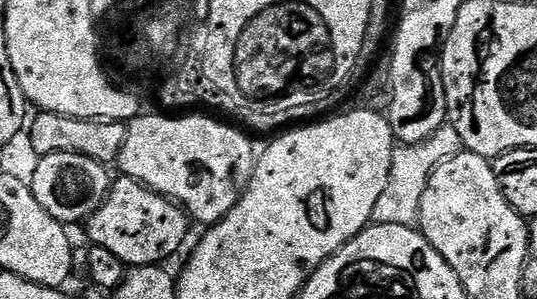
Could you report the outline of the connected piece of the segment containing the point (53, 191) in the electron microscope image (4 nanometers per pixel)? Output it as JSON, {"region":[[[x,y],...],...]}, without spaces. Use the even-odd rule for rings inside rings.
{"region":[[[51,153],[40,156],[36,162],[37,168],[31,178],[35,201],[39,201],[39,205],[43,205],[43,209],[47,209],[47,213],[51,213],[51,217],[60,223],[84,224],[101,208],[109,195],[110,168],[91,157],[83,157],[79,153]]]}

